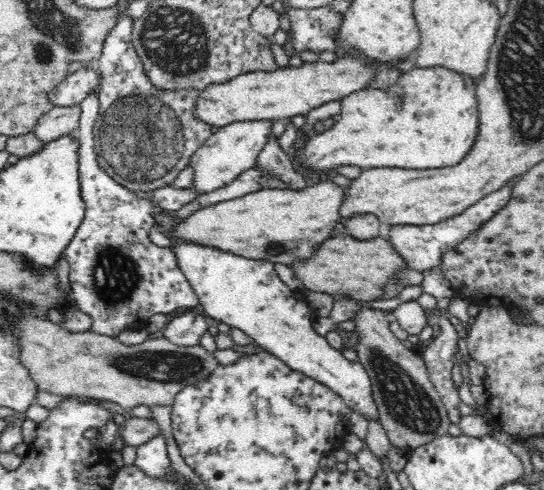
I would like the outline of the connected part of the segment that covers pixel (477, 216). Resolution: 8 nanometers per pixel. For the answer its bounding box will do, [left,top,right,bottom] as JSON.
[389,178,520,272]

